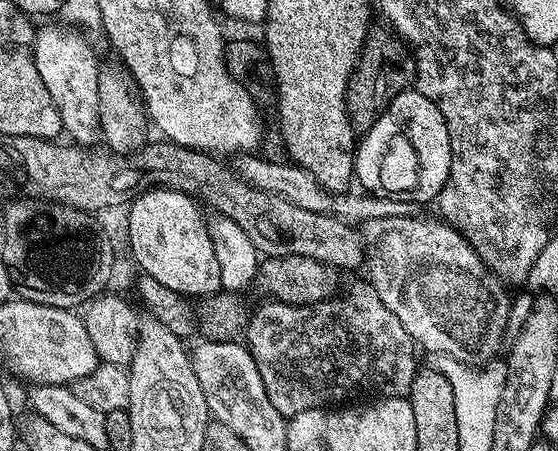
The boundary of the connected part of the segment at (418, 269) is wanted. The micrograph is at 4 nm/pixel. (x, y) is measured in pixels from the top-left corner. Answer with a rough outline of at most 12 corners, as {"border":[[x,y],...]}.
{"border":[[439,217],[362,224],[365,272],[422,350],[499,355],[513,302]]}

